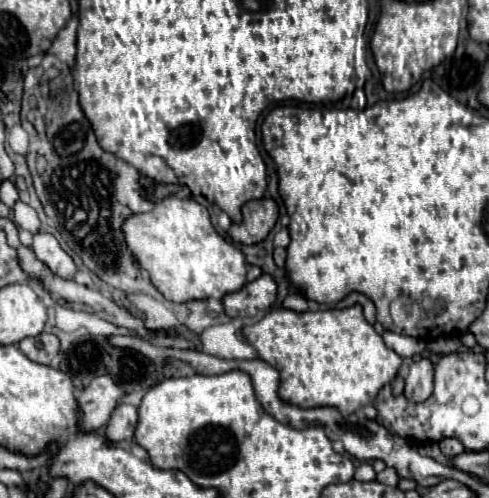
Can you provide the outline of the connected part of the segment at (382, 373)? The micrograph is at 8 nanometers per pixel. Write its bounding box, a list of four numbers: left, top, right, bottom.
[242,307,402,413]

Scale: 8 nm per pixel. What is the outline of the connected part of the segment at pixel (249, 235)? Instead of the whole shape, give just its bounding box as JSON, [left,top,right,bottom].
[228,197,278,245]

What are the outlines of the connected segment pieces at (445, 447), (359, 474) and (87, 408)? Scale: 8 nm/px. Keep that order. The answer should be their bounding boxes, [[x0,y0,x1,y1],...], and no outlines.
[[440,439,464,457],[354,463,376,481],[80,375,124,431]]

